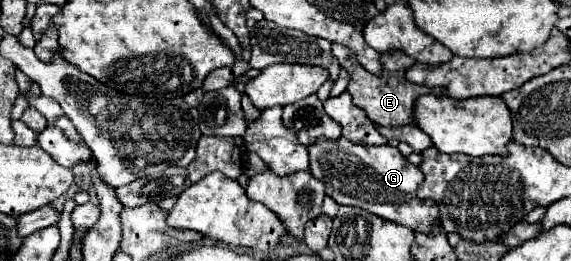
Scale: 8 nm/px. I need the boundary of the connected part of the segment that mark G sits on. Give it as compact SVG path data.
M343 136L339 140L321 138L309 146L309 158L311 174L325 184L327 196L337 204L359 206L411 230L425 230L425 234L429 234L433 226L441 226L441 222L437 222L437 202L421 202L421 198L417 198L417 186L421 178L425 178L421 168L407 162L395 146L361 146Z

